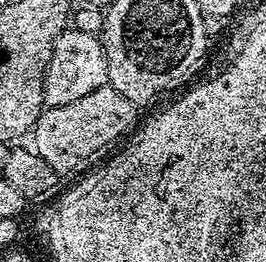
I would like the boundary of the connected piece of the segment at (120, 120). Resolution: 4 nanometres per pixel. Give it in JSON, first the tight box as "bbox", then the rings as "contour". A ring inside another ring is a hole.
{"bbox":[32,84,137,176],"contour":[[[101,84],[85,94],[79,94],[55,104],[48,104],[52,106],[46,107],[32,126],[32,149],[60,176],[64,176],[67,170],[74,169],[79,162],[86,161],[91,154],[98,153],[107,142],[114,141],[119,134],[127,135],[130,127],[137,121],[137,103],[122,96],[122,92],[118,92],[113,86]]]}

